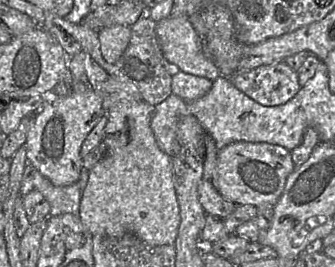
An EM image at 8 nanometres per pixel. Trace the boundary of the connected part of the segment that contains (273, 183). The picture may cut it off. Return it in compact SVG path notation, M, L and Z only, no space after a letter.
M234 142L218 154L217 189L225 199L236 205L275 204L294 169L291 151L283 146L266 142Z

